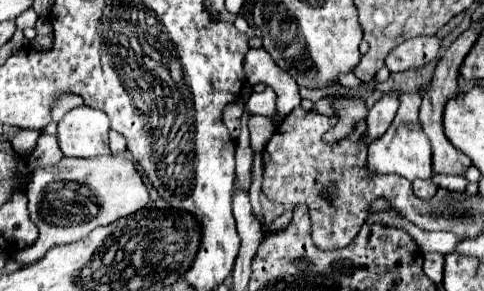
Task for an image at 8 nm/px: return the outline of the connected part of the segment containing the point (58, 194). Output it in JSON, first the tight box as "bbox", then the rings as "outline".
{"bbox":[16,155,150,263],"outline":[[[98,155],[88,159],[64,157],[56,167],[44,167],[32,173],[28,183],[30,219],[40,229],[36,243],[24,251],[16,251],[16,261],[34,263],[48,249],[84,239],[92,229],[110,225],[116,219],[142,211],[150,201],[150,191],[138,167],[122,155]]]}

